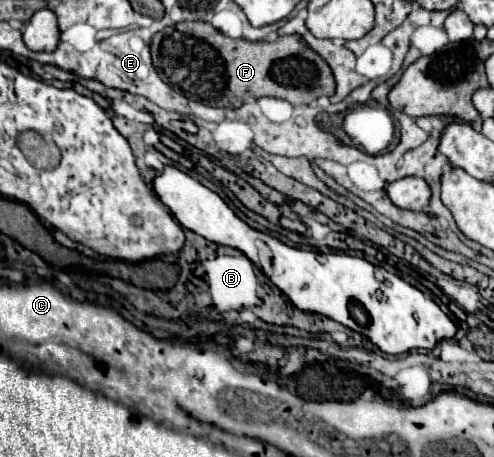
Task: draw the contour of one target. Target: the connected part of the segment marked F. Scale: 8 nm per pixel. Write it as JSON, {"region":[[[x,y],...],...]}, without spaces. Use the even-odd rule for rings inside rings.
{"region":[[[183,21],[173,27],[163,29],[157,33],[151,41],[151,55],[155,69],[159,71],[159,77],[173,87],[173,91],[179,91],[187,95],[189,99],[201,101],[209,107],[241,107],[247,99],[259,99],[259,97],[279,97],[287,99],[293,105],[307,105],[315,101],[321,95],[333,95],[335,93],[335,77],[331,67],[323,57],[319,57],[301,35],[283,35],[277,41],[245,41],[245,39],[231,39],[225,37],[221,31],[217,31],[211,23],[205,21]]]}

